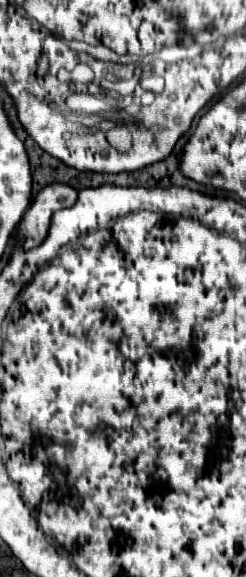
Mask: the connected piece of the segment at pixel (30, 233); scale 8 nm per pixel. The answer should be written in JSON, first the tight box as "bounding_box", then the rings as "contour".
{"bounding_box":[16,183,78,249],"contour":[[[50,183],[46,185],[32,207],[22,219],[22,225],[16,231],[16,243],[24,243],[24,249],[32,249],[40,245],[46,237],[46,229],[50,227],[50,215],[64,207],[72,207],[78,199],[78,191],[66,183]]]}

